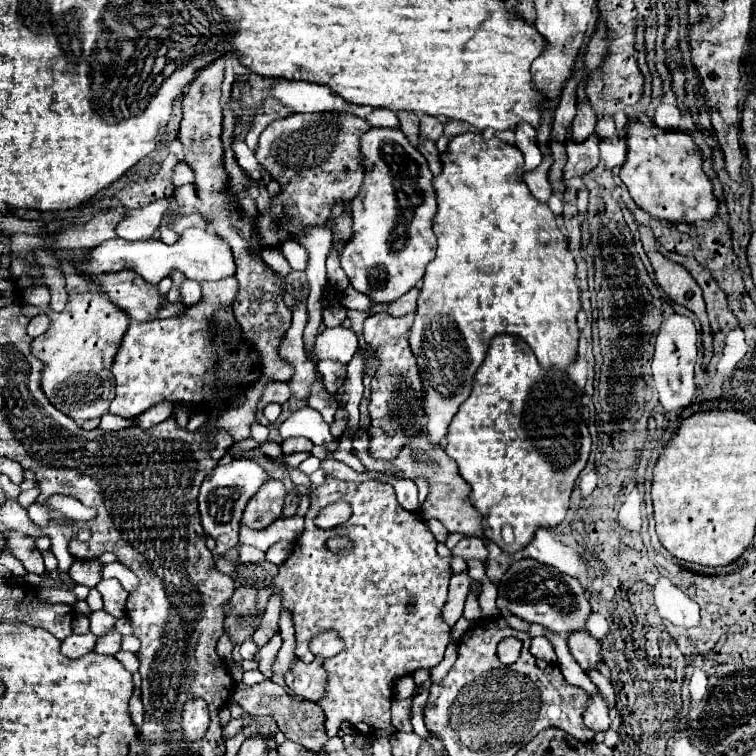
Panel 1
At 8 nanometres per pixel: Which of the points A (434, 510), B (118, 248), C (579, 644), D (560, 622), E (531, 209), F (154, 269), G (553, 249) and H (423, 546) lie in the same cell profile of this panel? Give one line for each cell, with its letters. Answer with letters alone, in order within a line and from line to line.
A
B F
C
D
E G
H

